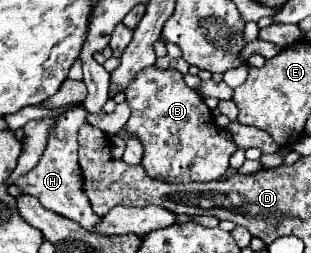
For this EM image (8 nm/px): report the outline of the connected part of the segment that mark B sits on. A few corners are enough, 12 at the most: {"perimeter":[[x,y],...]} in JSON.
{"perimeter":[[180,71],[126,89],[142,167],[216,181],[236,145]]}

